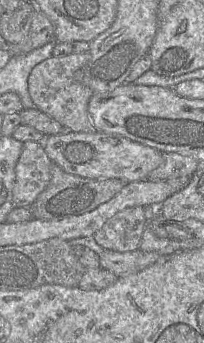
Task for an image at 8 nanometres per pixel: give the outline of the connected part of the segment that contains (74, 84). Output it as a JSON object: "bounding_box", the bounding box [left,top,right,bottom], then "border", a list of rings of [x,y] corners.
{"bounding_box":[28,52,97,132],"border":[[[89,52],[61,57],[52,56],[37,64],[29,74],[28,91],[36,109],[56,120],[63,126],[64,131],[97,132],[88,113],[88,103],[93,95],[92,90],[77,80],[77,73],[89,60]]]}

